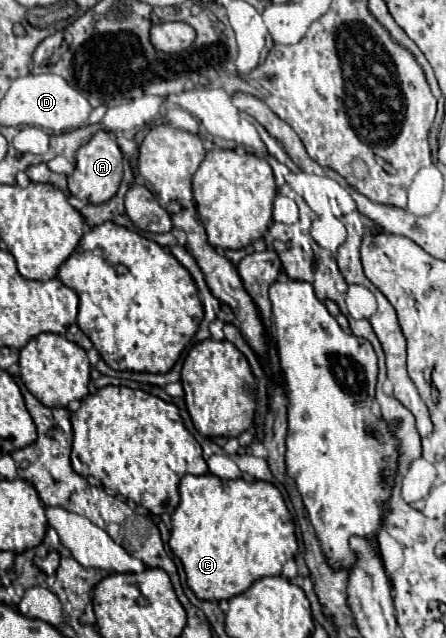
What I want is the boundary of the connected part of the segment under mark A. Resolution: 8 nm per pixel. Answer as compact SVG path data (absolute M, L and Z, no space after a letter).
M99 131L93 135L89 143L85 143L77 151L77 165L69 177L69 191L77 199L85 199L93 205L99 205L109 201L117 193L121 179L123 179L123 153L111 133Z

